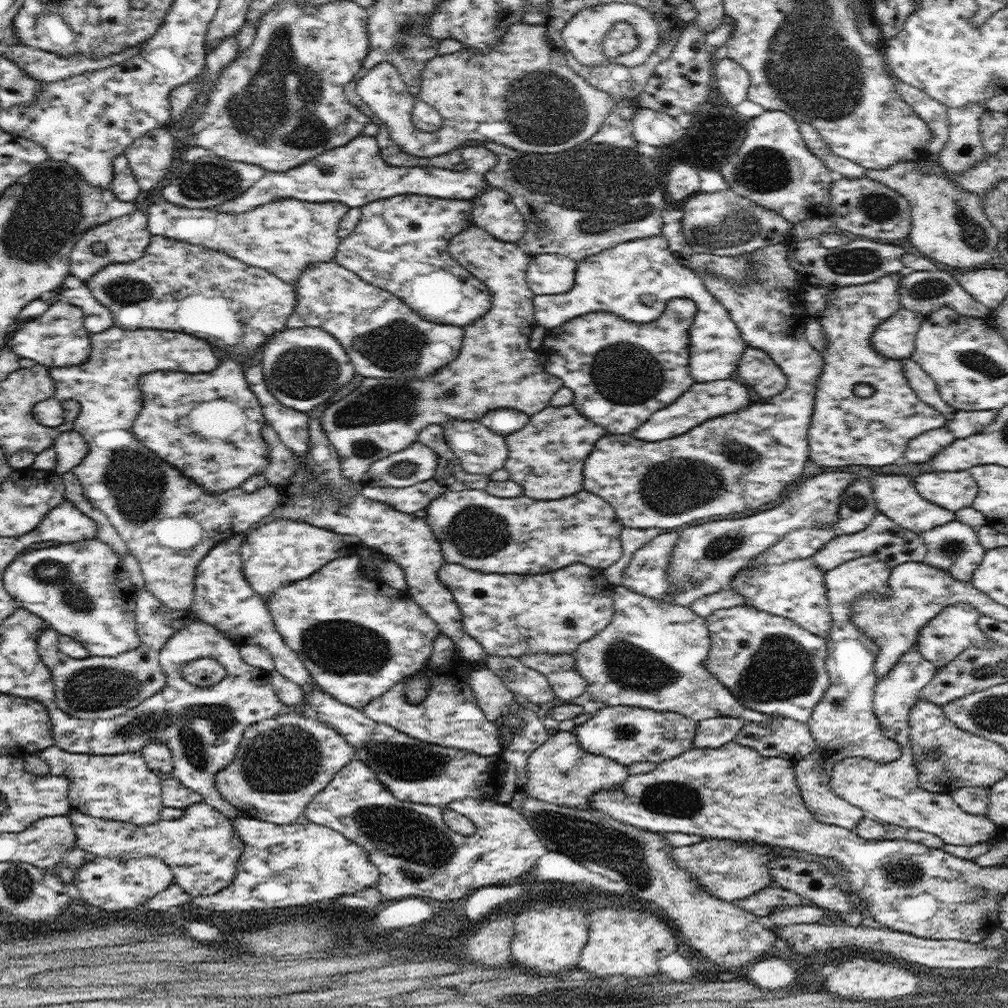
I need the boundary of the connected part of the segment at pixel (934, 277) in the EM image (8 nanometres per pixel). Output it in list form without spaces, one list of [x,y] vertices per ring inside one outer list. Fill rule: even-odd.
[[[935,266],[930,271],[908,271],[904,272],[900,279],[898,289],[900,295],[900,304],[902,308],[928,316],[931,312],[947,306],[955,310],[962,316],[986,319],[992,313],[992,310],[978,302],[973,296],[958,284],[958,281],[951,275],[950,269],[946,267]]]

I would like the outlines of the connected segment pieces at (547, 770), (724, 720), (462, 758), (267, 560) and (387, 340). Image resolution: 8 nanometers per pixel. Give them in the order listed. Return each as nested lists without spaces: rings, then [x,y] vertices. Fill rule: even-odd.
[[[554,729],[544,744],[528,757],[525,797],[544,800],[572,811],[594,811],[591,808],[592,796],[599,790],[619,787],[628,775],[627,766],[582,748],[574,732]]]
[[[719,716],[697,721],[697,723],[693,747],[718,748],[734,740],[746,722],[736,717]]]
[[[313,681],[311,690],[306,690],[305,700],[311,714],[320,722],[335,728],[355,748],[355,758],[366,763],[396,799],[417,806],[429,804],[442,808],[464,798],[492,801],[502,792],[507,762],[501,752],[480,756],[469,750],[430,744],[408,736],[389,724],[369,719],[362,709],[338,702]]]
[[[275,520],[251,532],[241,547],[241,560],[246,581],[263,599],[288,587],[290,583],[306,579],[331,560],[355,552],[361,546],[353,535],[340,535],[308,522]]]
[[[333,260],[307,266],[294,286],[297,290],[297,303],[294,313],[288,317],[286,328],[318,327],[329,332],[344,347],[355,368],[355,374],[365,378],[396,377],[404,381],[426,378],[458,358],[464,338],[462,327],[424,320],[398,296],[362,280]]]

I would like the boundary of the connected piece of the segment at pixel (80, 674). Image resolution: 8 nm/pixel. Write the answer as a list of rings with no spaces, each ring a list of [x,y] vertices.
[[[146,588],[135,597],[135,623],[141,643],[138,648],[118,657],[88,656],[77,660],[60,654],[58,635],[53,627],[43,627],[37,642],[37,652],[48,667],[55,686],[55,701],[58,708],[74,719],[93,721],[111,719],[126,714],[166,685],[163,668],[158,662],[164,643],[175,633],[197,620],[188,609],[176,610],[165,607]]]

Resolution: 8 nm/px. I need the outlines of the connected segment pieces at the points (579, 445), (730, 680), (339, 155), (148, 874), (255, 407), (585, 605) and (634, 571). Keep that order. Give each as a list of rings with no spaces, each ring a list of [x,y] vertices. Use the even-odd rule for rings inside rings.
[[[572,404],[562,408],[544,408],[529,418],[524,428],[505,436],[508,458],[504,468],[517,482],[523,494],[534,500],[558,500],[572,496],[583,488],[585,460],[600,440],[609,432],[588,420]]]
[[[748,605],[715,610],[705,621],[711,638],[706,668],[728,688],[740,704],[772,717],[784,717],[803,723],[810,720],[814,707],[830,684],[825,667],[827,639],[804,630],[793,620]]]
[[[360,134],[348,144],[327,150],[290,171],[264,172],[264,176],[246,192],[211,209],[228,214],[242,214],[270,201],[290,198],[304,202],[342,203],[349,208],[358,208],[394,195],[413,194],[470,201],[480,196],[488,187],[484,175],[497,165],[498,157],[484,146],[466,146],[459,153],[462,163],[466,165],[465,171],[438,167],[396,167],[389,165],[380,156],[375,137]]]
[[[141,856],[133,859],[118,857],[94,857],[75,872],[73,884],[80,892],[80,898],[88,906],[100,906],[102,910],[124,910],[138,904],[146,904],[158,892],[174,883],[172,869],[155,856]]]
[[[227,354],[226,358],[222,359],[222,362],[207,373],[188,374],[187,372],[174,372],[174,371],[154,371],[148,374],[142,374],[139,376],[139,387],[143,392],[143,407],[139,412],[137,419],[133,424],[133,433],[135,437],[144,445],[149,448],[154,454],[157,454],[164,462],[171,464],[176,470],[180,470],[184,476],[189,476],[196,484],[199,484],[203,490],[208,494],[218,494],[225,490],[232,490],[233,488],[242,487],[244,482],[251,476],[264,472],[270,464],[269,459],[269,444],[263,437],[263,426],[265,425],[265,416],[254,392],[249,387],[248,381],[245,378],[243,368],[243,358],[241,356],[235,356],[235,354]]]
[[[445,562],[438,571],[438,580],[454,595],[462,611],[464,632],[477,640],[490,656],[512,656],[519,659],[524,654],[573,655],[580,644],[590,640],[610,624],[615,611],[612,598],[614,587],[606,581],[603,571],[588,568],[581,563],[571,564],[554,573],[524,576],[484,573],[461,564]]]
[[[678,532],[660,534],[634,553],[628,564],[620,585],[632,592],[638,592],[653,599],[666,599],[674,591],[668,582],[671,567],[672,549],[676,545]]]

